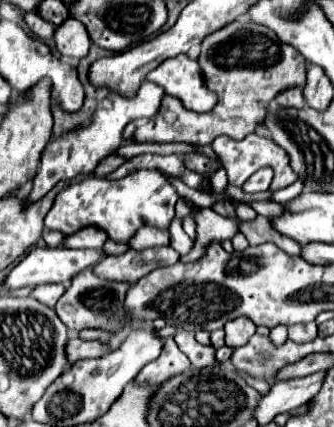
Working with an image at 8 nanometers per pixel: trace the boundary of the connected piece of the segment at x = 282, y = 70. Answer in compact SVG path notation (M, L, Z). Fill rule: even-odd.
M235 20L205 36L201 42L199 66L207 88L217 94L215 108L209 112L193 112L187 110L177 98L163 96L159 112L135 130L133 142L187 142L205 146L223 134L233 140L241 140L261 124L265 108L277 92L295 84L305 84L303 62L303 56L299 56L291 44L281 42L269 28L249 20Z

